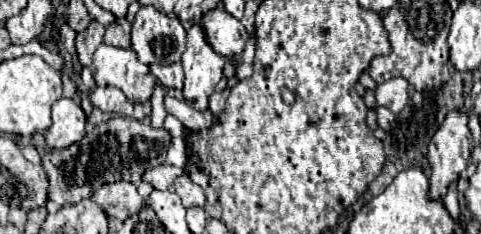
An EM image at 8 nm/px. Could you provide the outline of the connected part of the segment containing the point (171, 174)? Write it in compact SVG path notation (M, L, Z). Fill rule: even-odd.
M161 164L159 168L149 168L143 174L143 180L149 182L155 190L169 190L169 188L173 188L173 180L179 174L183 174L181 168L175 168L175 166L169 166L169 164Z

